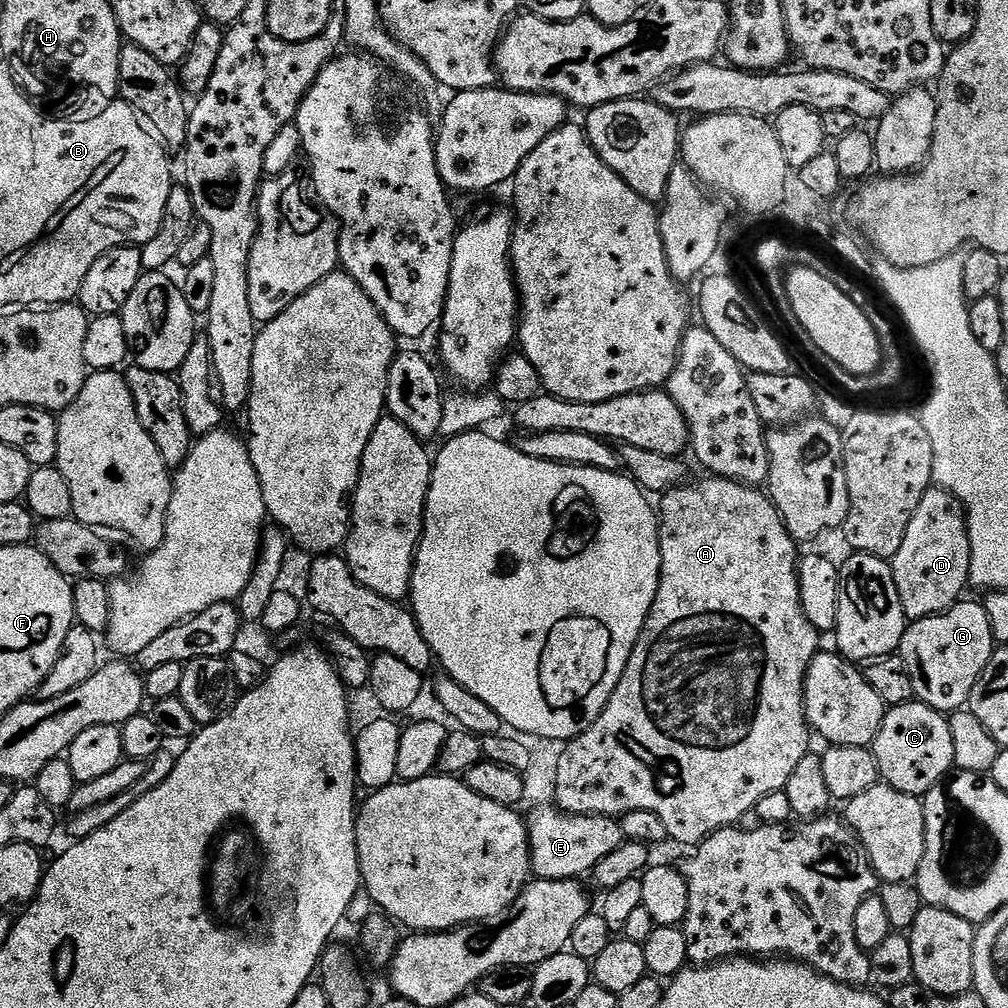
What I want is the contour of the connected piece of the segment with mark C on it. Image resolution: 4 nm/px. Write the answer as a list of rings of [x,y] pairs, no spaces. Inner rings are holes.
[[[909,702],[889,707],[885,711],[884,721],[878,730],[876,740],[870,747],[873,754],[876,755],[881,781],[902,794],[923,798],[928,795],[935,784],[945,779],[954,768],[954,738],[950,738],[948,716],[928,704]]]

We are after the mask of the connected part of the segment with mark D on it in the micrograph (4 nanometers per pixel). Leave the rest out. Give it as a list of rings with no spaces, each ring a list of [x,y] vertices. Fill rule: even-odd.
[[[933,486],[926,494],[922,494],[922,502],[918,502],[918,510],[914,510],[910,526],[906,526],[906,538],[902,538],[902,547],[898,549],[898,554],[892,557],[890,563],[894,574],[894,586],[898,586],[898,598],[902,598],[902,610],[909,621],[921,620],[944,612],[965,595],[964,587],[967,589],[970,584],[968,518],[964,514],[963,504],[953,492]]]

